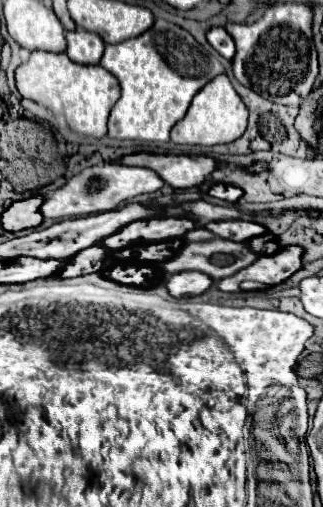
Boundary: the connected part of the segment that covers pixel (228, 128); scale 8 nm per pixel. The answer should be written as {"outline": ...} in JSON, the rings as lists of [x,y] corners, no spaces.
{"outline":[[[219,74],[219,78],[207,82],[199,94],[195,94],[185,118],[181,118],[173,130],[171,130],[171,142],[175,144],[201,144],[201,146],[213,146],[213,144],[227,144],[237,140],[247,128],[247,108],[235,88],[231,86],[229,78],[225,74]]]}

